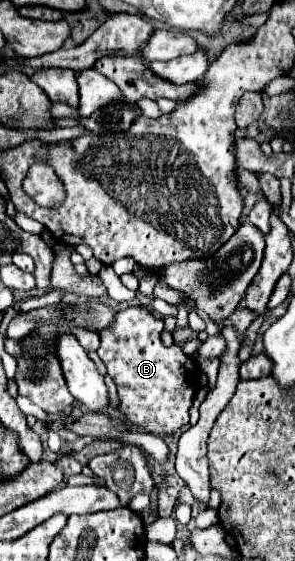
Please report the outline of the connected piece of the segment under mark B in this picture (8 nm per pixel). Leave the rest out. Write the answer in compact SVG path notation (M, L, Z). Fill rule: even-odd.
M130 306L116 314L114 328L100 334L98 356L118 386L124 420L146 428L146 432L174 434L188 424L188 410L200 388L200 370L196 368L196 362L182 352L182 344L196 338L196 332L188 326L182 330L176 328L174 346L164 346L160 336L162 320L154 318L152 312L142 306Z

